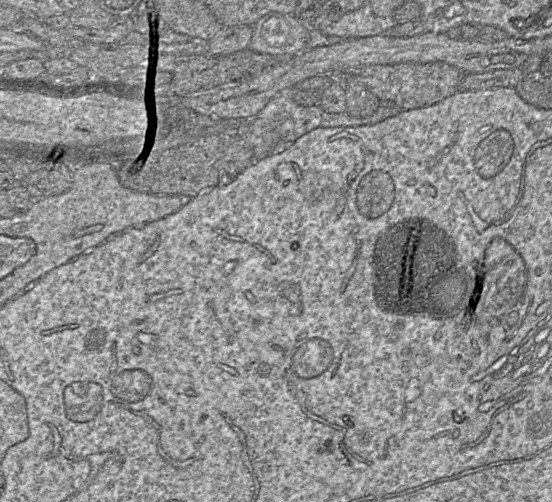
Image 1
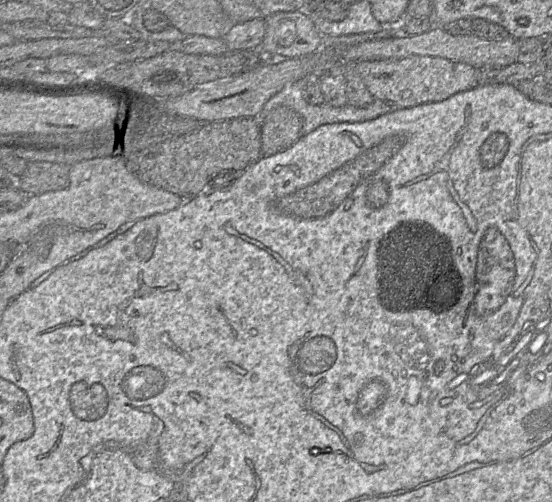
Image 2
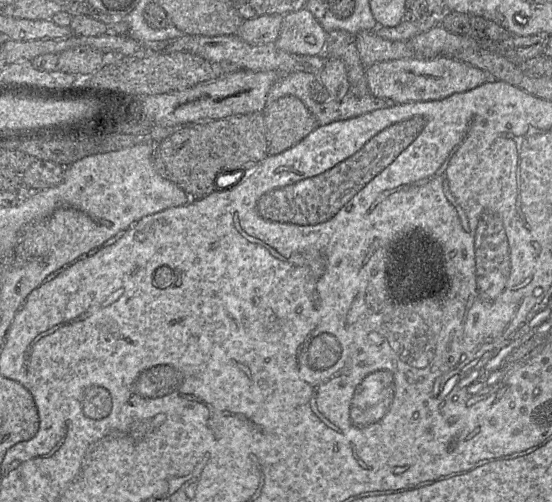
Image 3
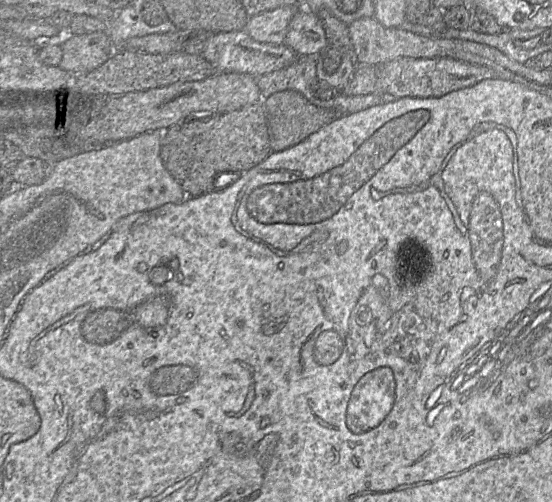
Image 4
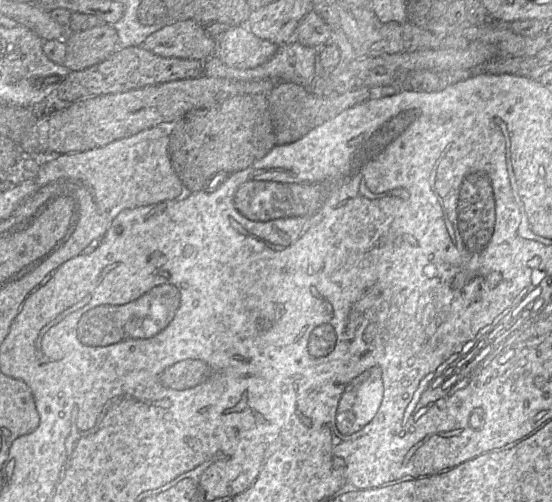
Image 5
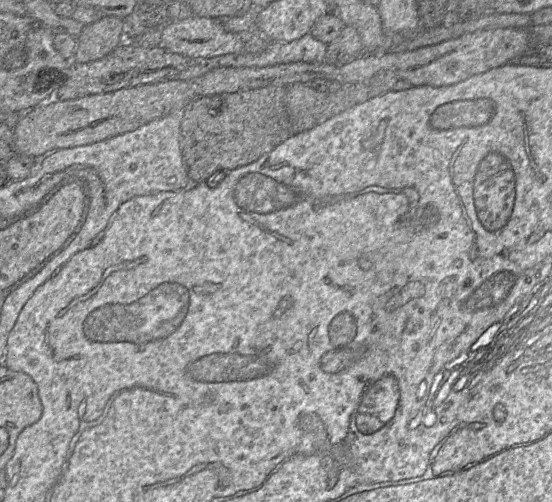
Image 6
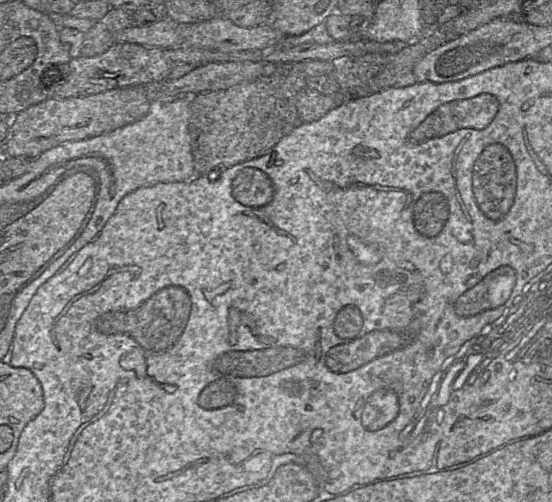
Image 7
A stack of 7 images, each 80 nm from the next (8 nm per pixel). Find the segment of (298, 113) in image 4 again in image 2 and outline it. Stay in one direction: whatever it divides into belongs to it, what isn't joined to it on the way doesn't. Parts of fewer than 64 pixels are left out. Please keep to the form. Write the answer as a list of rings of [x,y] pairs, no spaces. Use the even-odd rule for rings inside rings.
[[[288,107],[271,111],[261,125],[262,154],[273,156],[291,147],[302,136],[303,118]]]

